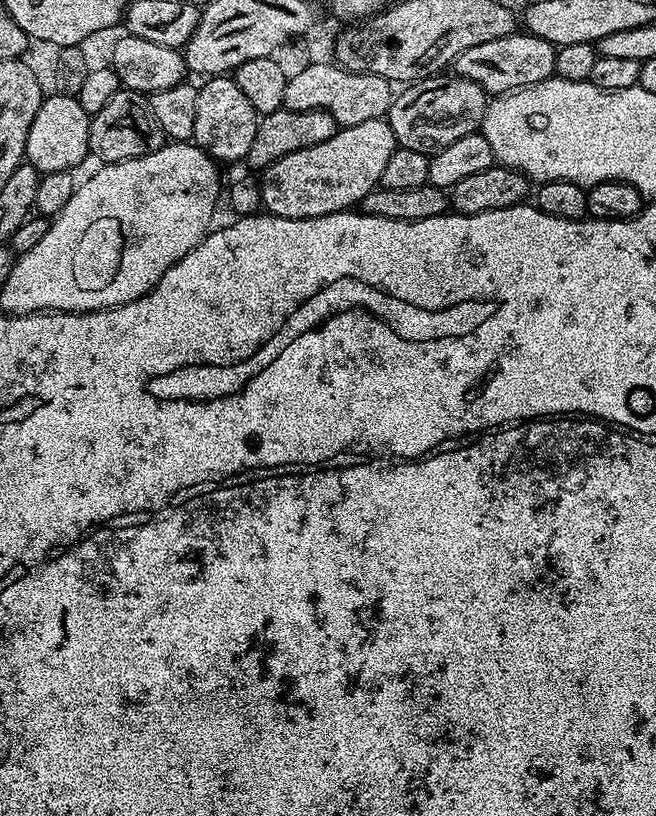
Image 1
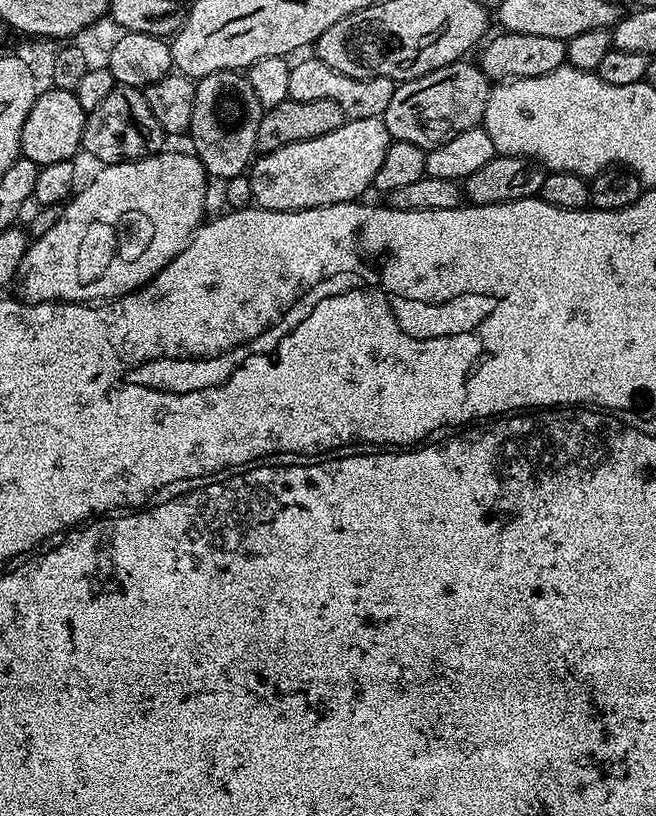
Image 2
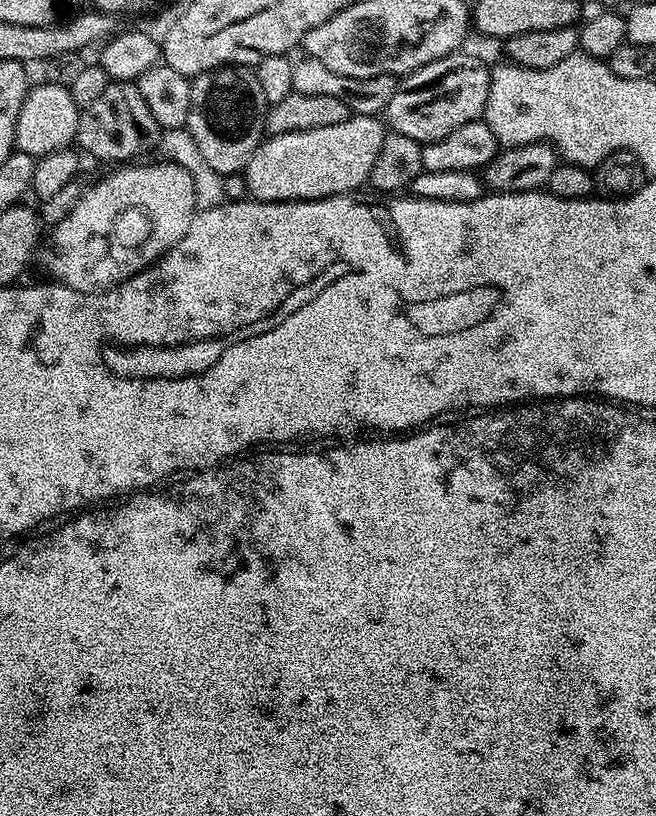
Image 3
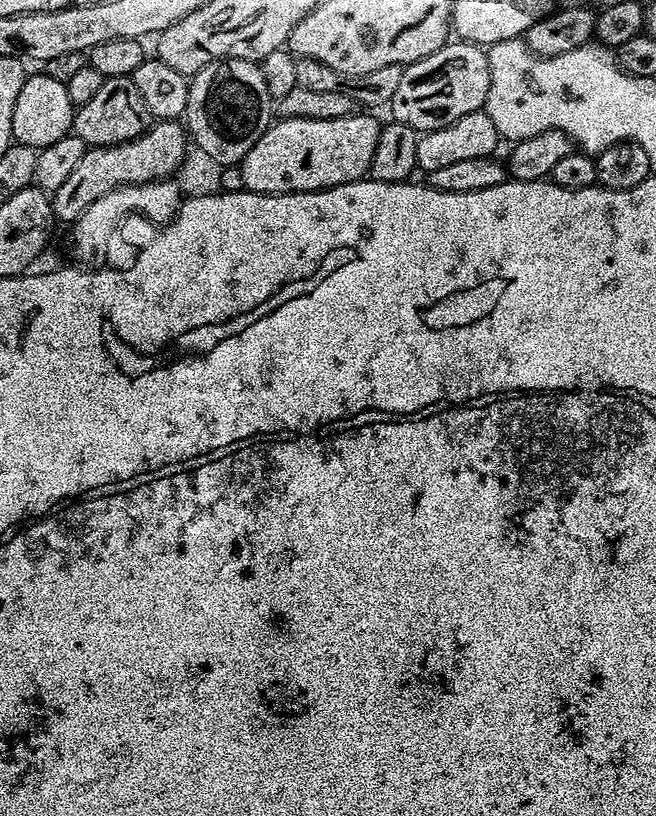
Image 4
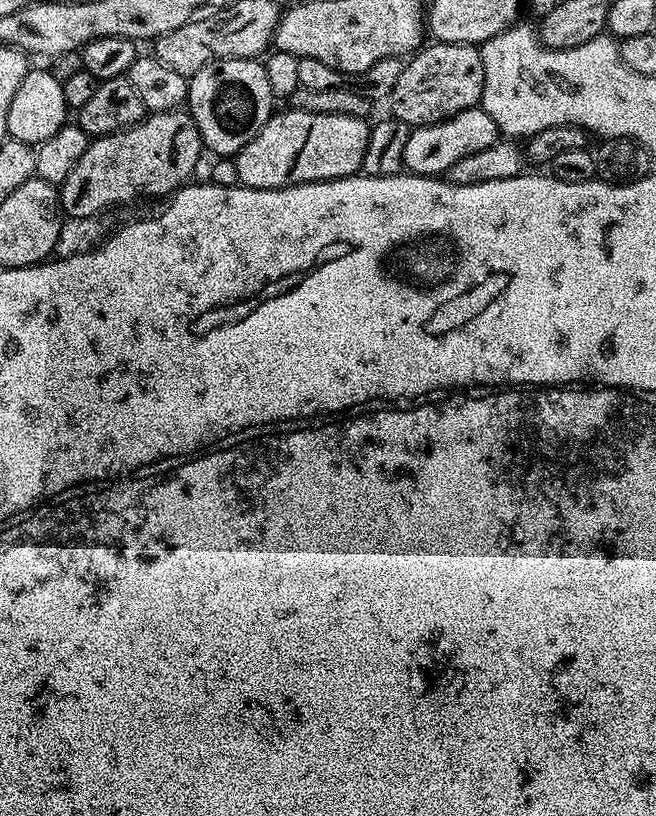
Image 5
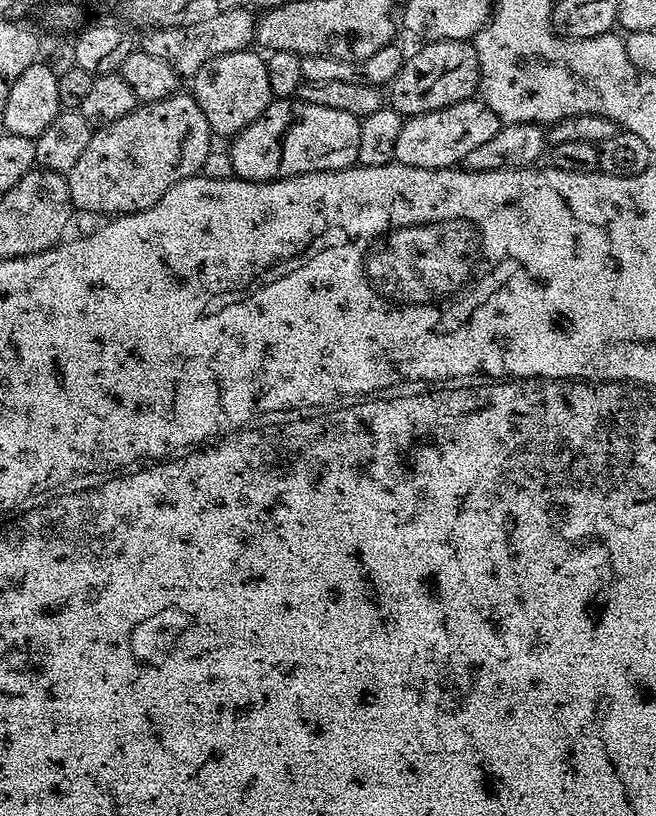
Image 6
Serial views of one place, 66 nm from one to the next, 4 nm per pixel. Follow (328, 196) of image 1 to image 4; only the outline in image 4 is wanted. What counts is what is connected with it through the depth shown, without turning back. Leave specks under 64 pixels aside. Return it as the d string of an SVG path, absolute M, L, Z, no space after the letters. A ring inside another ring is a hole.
M360 115L329 120L280 118L269 124L262 138L250 146L238 165L245 189L277 196L287 192L317 192L365 179L372 166L382 124L372 117L375 115Z

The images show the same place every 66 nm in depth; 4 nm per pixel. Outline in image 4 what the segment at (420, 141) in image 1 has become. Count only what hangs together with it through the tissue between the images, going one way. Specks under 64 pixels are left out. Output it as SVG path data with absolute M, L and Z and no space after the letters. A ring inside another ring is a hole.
M449 42L434 54L404 68L398 91L394 93L390 105L391 119L395 123L410 126L417 134L442 130L442 126L450 126L450 122L458 122L458 118L466 118L466 114L481 111L486 102L486 94L490 94L490 62L487 51L478 44Z

